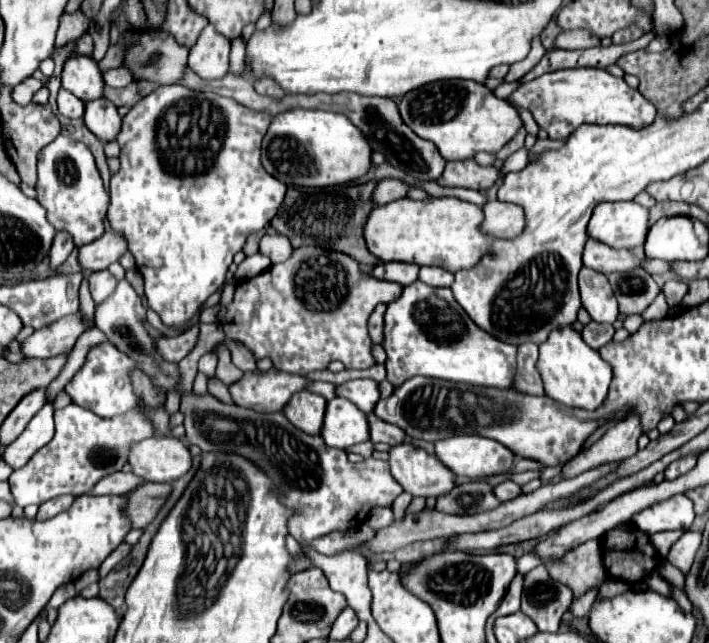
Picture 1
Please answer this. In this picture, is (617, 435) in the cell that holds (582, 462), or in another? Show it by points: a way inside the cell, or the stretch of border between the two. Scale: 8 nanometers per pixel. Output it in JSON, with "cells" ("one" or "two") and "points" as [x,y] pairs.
{"cells":"one","points":[[602,456]]}

